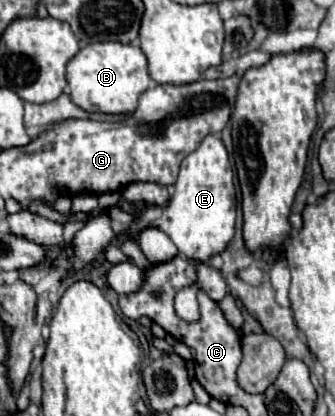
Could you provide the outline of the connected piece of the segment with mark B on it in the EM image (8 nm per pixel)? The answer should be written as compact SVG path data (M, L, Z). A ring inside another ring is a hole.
M94 42L82 48L66 66L70 98L88 112L122 114L134 112L140 94L150 86L146 56L138 44Z

